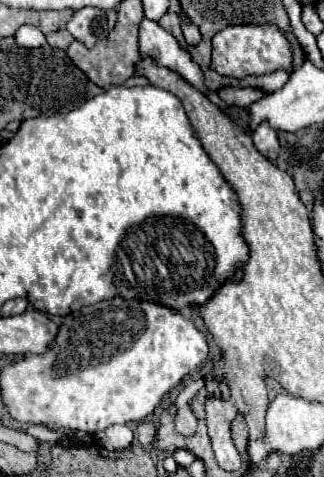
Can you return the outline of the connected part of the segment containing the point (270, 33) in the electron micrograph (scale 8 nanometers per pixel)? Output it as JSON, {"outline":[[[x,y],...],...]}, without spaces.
{"outline":[[[241,24],[227,26],[213,36],[213,60],[211,66],[215,72],[231,78],[245,76],[263,76],[275,70],[293,72],[293,50],[289,38],[275,24]]]}

